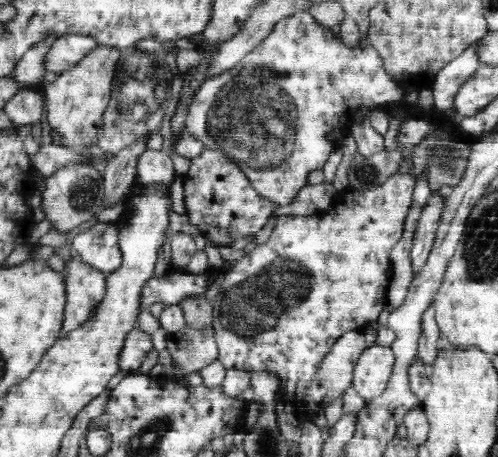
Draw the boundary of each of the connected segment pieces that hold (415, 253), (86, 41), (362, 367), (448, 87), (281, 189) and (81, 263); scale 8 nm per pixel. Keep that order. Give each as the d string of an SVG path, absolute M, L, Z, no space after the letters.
M443 185L436 191L431 192L424 209L421 211L421 218L413 236L412 262L415 272L424 266L426 256L431 252L435 237L444 214L445 204L448 196L448 187Z
M64 35L55 39L47 56L47 70L54 73L69 71L86 55L101 45L86 35Z
M372 345L365 348L353 368L352 388L368 404L384 392L394 364L390 347Z
M480 40L474 41L466 50L451 60L444 68L441 68L435 76L435 80L429 86L435 98L434 109L442 113L450 108L455 96L462 85L482 66L479 48Z
M300 10L280 19L274 30L232 68L206 79L191 106L187 132L201 140L206 149L218 148L238 162L262 197L286 205L309 184L308 173L323 170L340 138L349 136L350 122L356 121L360 105L382 108L398 103L400 94L402 89L384 70L374 47L347 46L333 27L314 18L308 10Z
M80 255L64 260L66 303L59 336L84 323L104 296L106 273L88 264Z

